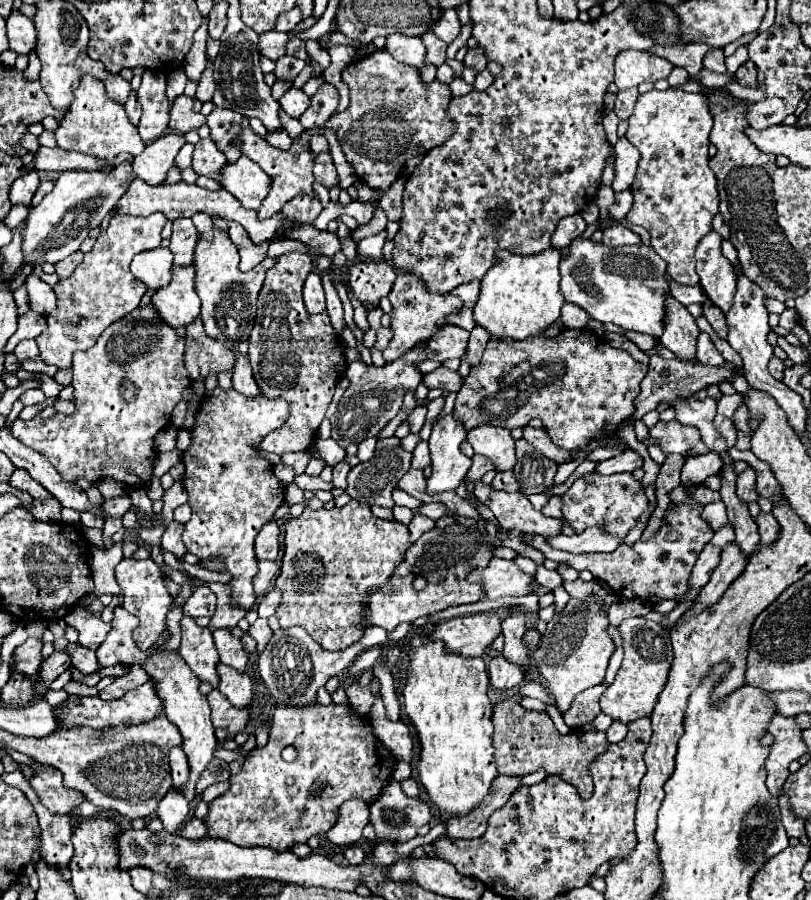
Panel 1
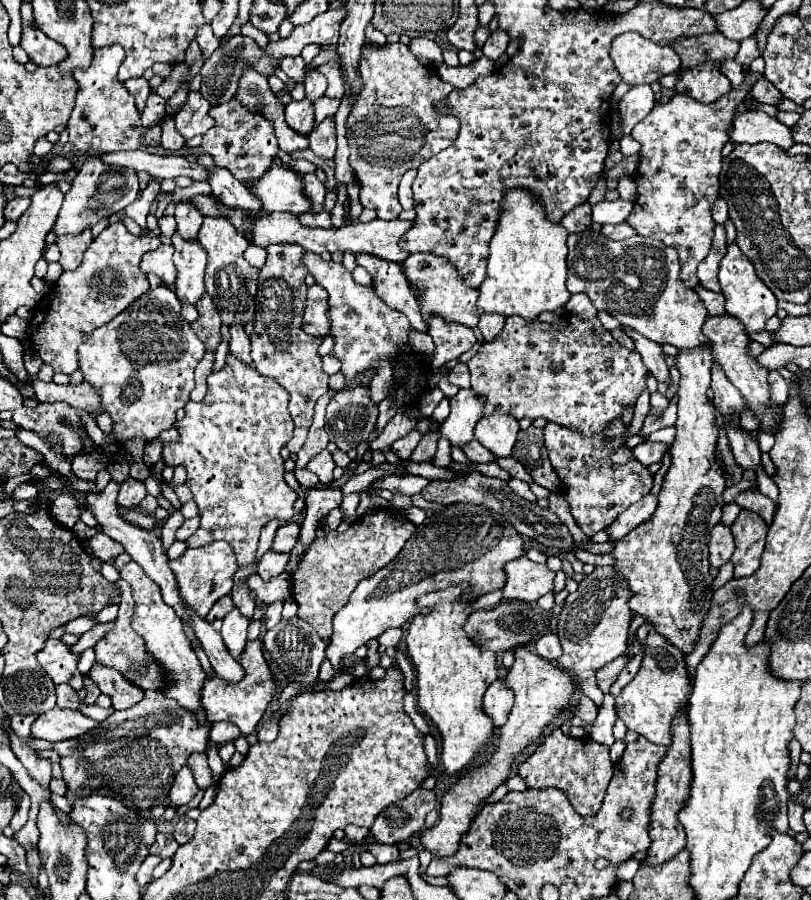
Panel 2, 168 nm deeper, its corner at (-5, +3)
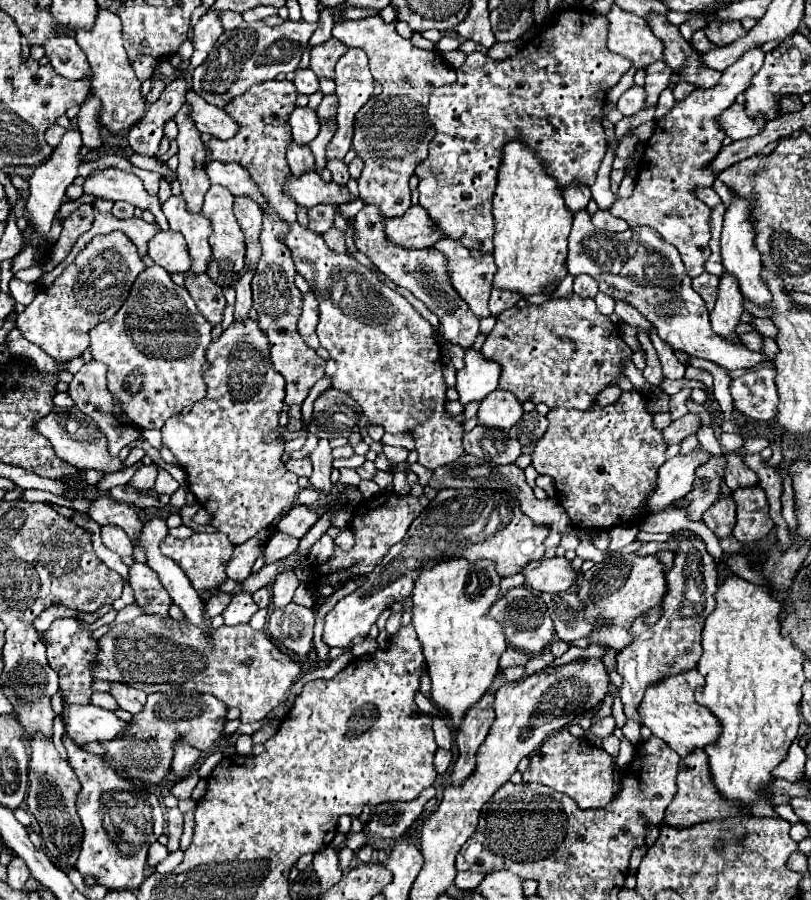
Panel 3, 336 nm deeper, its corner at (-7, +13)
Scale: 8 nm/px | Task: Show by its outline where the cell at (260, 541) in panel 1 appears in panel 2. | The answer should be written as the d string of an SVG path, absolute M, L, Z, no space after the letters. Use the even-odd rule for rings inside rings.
M288 523L288 525L282 525L278 531L276 531L276 537L274 537L274 545L272 549L278 551L278 553L290 553L298 541L298 535L300 535L300 523Z

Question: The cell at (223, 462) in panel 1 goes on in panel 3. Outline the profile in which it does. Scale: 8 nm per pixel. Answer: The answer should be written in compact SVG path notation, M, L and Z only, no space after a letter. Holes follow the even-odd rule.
M252 319L232 323L218 341L210 343L206 359L210 361L210 369L204 371L204 383L208 387L206 395L196 401L186 415L178 413L164 423L162 443L174 453L178 465L186 471L188 487L196 495L198 503L202 503L202 507L212 515L210 525L214 531L226 533L234 545L240 545L274 519L288 513L300 491L298 477L280 461L284 439L278 437L270 443L264 441L266 435L276 433L280 427L280 415L284 411L284 377L272 367L268 339Z

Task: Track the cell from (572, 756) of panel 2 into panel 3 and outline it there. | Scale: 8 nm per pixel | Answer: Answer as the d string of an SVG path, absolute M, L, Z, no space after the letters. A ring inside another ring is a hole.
M562 729L534 751L530 757L530 767L522 777L526 783L542 783L572 797L580 809L604 807L614 797L612 757L604 749L594 747L588 739L570 735L568 729Z

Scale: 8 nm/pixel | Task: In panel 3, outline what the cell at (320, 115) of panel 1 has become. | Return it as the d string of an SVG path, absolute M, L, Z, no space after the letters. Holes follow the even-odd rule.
M328 43L320 45L318 49L312 49L310 51L310 67L312 67L312 71L318 73L318 77L334 79L332 77L334 65L342 57L342 53L344 53L344 49L330 49Z

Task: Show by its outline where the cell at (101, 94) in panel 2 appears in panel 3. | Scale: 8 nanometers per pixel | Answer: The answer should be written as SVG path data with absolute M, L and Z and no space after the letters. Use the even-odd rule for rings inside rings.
M98 11L96 23L90 31L76 31L76 41L88 57L92 77L90 77L90 95L102 101L100 125L110 133L120 135L122 131L136 125L146 113L146 101L140 93L140 81L136 81L132 63L128 61L124 41L122 41L122 25L112 11Z

